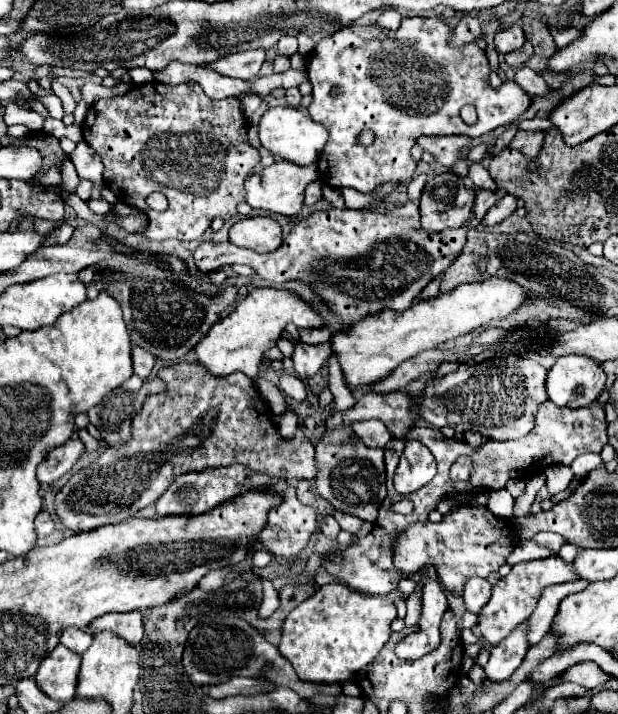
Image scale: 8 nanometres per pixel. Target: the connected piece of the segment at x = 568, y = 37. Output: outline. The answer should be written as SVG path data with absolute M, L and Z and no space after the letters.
M546 24L546 28L550 30L550 34L554 36L554 40L556 40L556 44L562 48L562 46L566 46L568 42L572 42L580 32L578 32L578 28L554 28L554 26L550 26L550 24Z

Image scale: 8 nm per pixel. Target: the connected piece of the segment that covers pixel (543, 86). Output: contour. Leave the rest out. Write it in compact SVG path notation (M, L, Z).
M526 66L516 72L516 82L518 82L518 86L520 86L524 92L528 92L530 96L546 98L546 96L552 92L552 88L544 82L544 78L542 78L540 74L536 74L534 70L530 70L530 68L526 68Z

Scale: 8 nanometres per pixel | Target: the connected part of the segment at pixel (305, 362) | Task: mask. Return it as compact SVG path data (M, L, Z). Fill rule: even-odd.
M296 340L294 352L292 352L292 362L294 362L294 370L296 370L298 378L308 380L308 378L316 376L322 370L322 366L326 364L326 360L330 358L330 354L332 354L330 342L310 346L310 344Z

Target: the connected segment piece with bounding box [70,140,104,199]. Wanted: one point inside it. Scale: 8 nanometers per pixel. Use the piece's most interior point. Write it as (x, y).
(88, 165)

